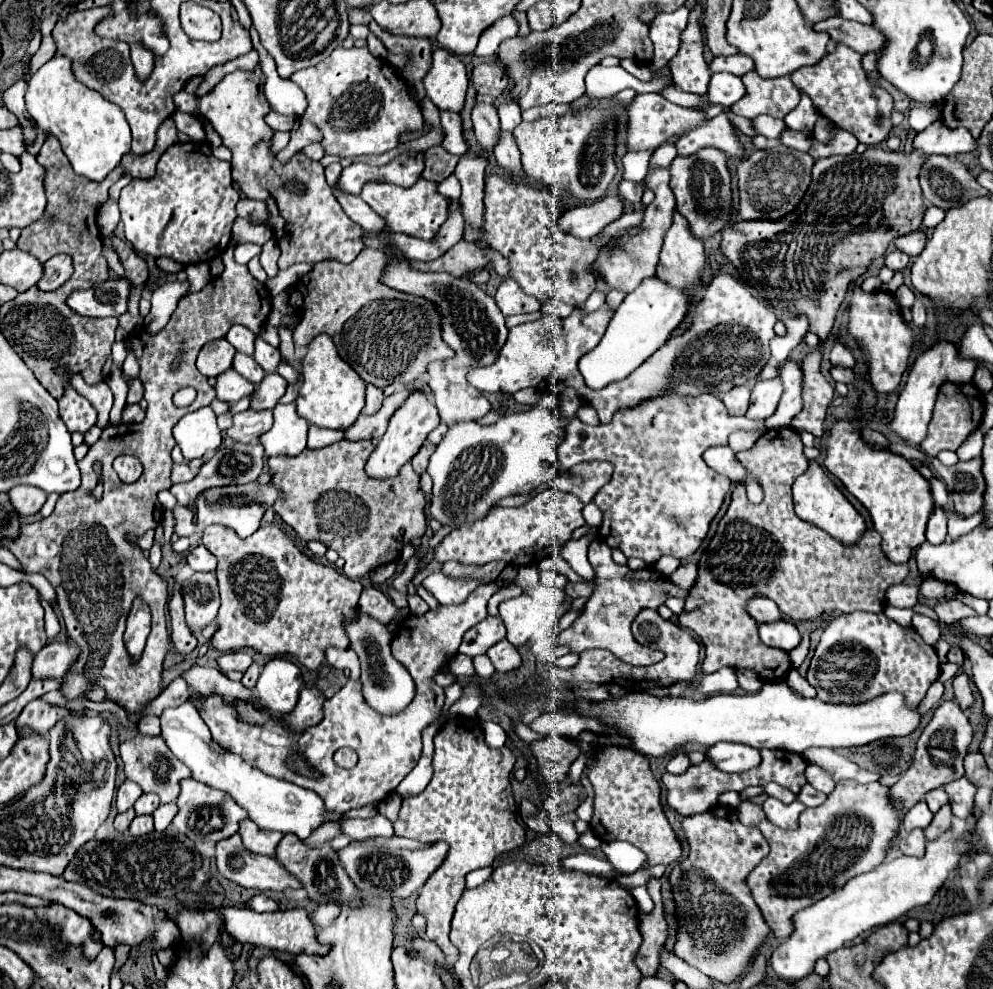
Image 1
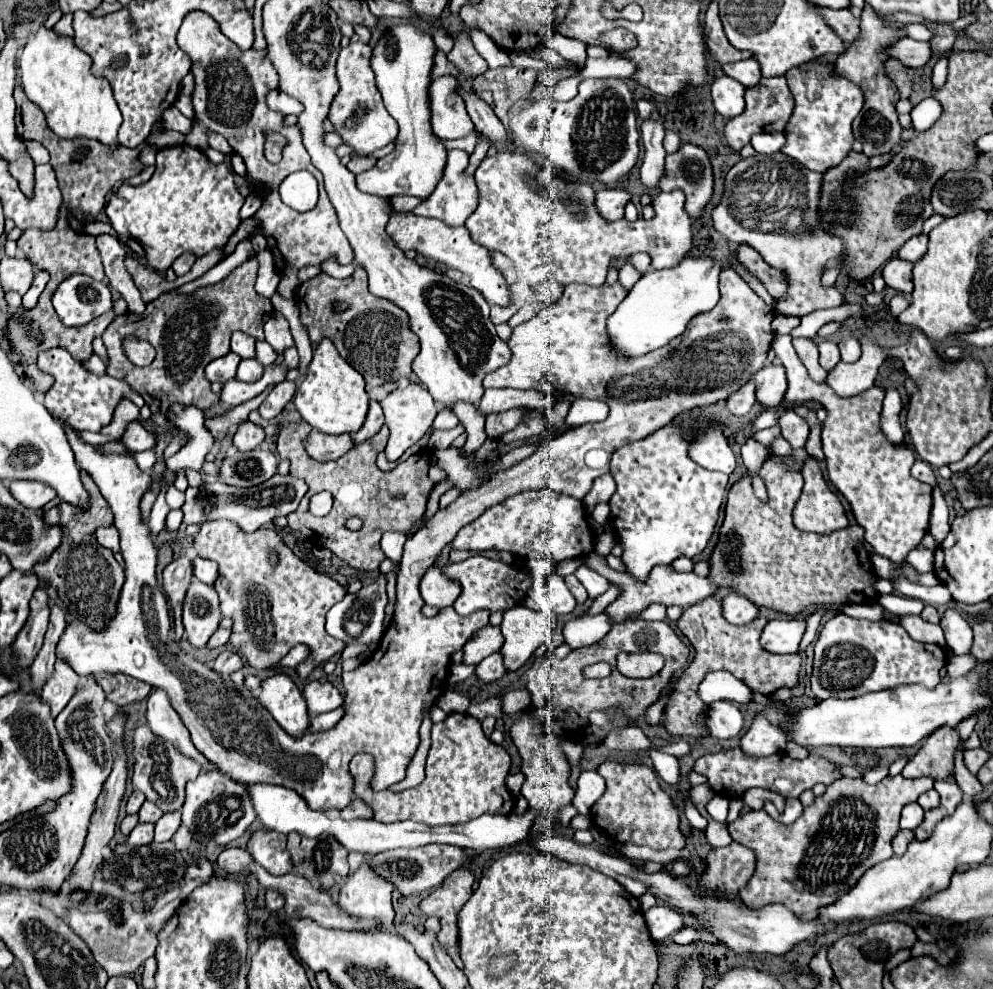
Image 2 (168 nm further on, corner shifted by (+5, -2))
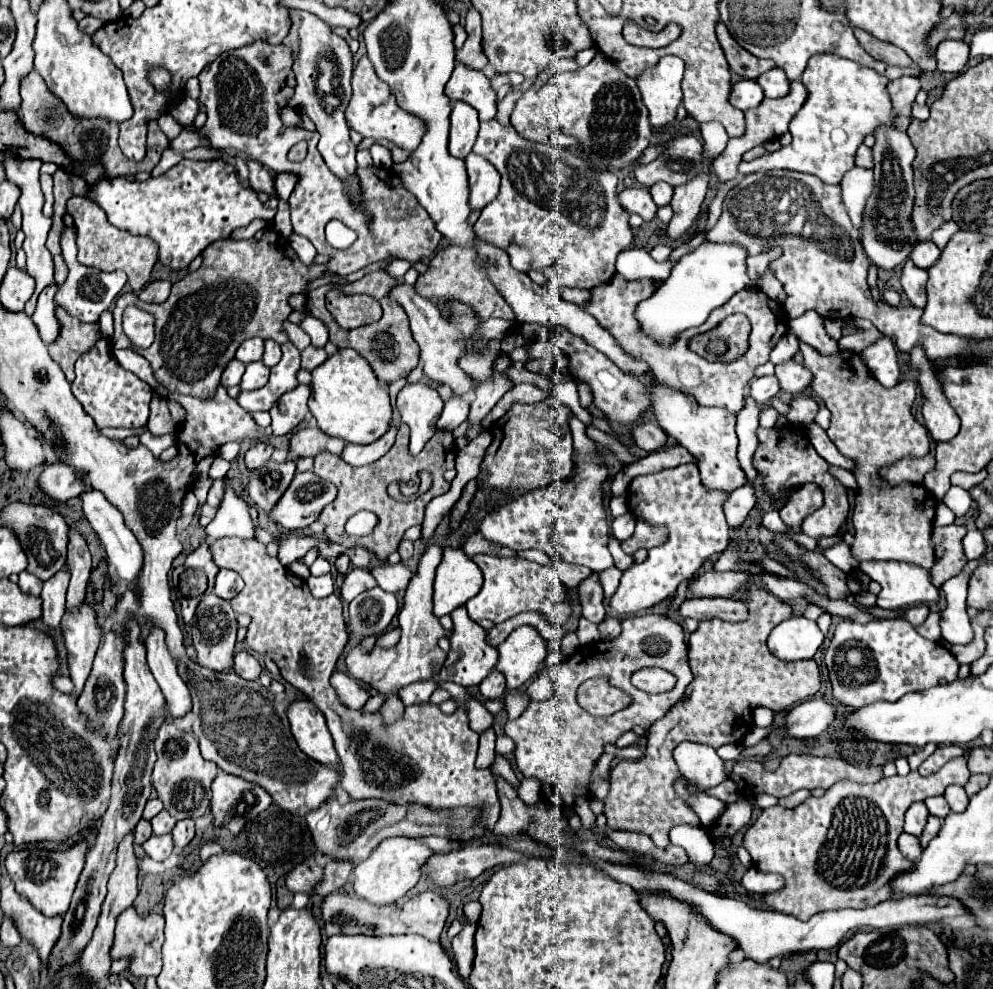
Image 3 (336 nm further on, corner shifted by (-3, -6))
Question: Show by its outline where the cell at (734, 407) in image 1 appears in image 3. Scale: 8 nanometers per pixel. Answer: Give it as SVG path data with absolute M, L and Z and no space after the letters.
M758 377L758 379L752 379L750 383L750 397L758 403L758 405L764 405L768 403L776 393L778 393L778 383L776 383L776 377Z

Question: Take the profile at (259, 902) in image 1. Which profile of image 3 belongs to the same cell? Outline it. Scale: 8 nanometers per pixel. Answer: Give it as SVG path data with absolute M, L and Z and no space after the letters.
M334 861L326 863L324 865L324 879L316 883L318 887L312 889L312 895L322 895L324 897L324 895L340 889L346 883L346 877L348 877L350 869L352 869L352 863L334 863Z

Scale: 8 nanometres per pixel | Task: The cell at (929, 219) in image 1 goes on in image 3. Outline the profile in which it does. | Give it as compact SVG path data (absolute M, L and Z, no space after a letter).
M948 221L948 223L944 223L942 227L938 227L938 229L932 233L932 241L942 249L956 231L958 231L958 225L956 225L954 221Z

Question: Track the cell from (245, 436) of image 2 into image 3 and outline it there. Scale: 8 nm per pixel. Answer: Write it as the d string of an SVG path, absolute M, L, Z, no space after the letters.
M256 443L252 449L246 451L246 467L248 469L262 467L262 463L266 463L272 453L274 453L274 447L270 443Z

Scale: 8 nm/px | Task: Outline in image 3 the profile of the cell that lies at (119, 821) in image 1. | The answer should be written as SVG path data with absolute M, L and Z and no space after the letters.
M140 819L138 825L136 825L136 829L134 829L134 843L136 843L136 845L142 845L150 835L152 835L150 823L148 823L146 819Z

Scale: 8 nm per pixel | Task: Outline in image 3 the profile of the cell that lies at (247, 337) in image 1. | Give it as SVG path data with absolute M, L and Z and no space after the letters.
M252 337L246 339L238 351L236 351L236 359L240 359L242 363L252 363L252 361L260 361L264 355L264 339L260 337Z

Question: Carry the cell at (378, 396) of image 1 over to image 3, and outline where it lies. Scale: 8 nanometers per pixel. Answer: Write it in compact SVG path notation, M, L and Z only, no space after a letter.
M392 423L390 429L374 443L368 445L346 445L346 449L342 451L342 459L350 465L368 465L374 463L376 459L382 457L382 453L386 453L396 437L396 425Z

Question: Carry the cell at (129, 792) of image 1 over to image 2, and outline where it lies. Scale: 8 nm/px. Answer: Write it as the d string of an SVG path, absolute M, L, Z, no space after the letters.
M134 791L134 793L130 795L128 803L126 803L126 813L138 813L144 801L146 801L146 797L144 797L140 791Z

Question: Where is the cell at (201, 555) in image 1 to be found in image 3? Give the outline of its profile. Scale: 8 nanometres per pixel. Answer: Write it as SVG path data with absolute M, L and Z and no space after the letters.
M220 569L216 575L216 583L214 583L214 593L222 599L232 599L240 589L244 587L242 579L238 573L230 571L230 569Z

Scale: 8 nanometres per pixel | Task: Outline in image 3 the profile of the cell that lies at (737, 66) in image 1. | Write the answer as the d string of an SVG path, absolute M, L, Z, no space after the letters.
M778 67L762 73L756 79L756 83L764 89L764 97L782 97L790 89L790 81L786 79L784 71L780 71Z

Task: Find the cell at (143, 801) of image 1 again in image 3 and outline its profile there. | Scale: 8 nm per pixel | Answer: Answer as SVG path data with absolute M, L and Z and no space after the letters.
M160 811L150 823L152 823L152 831L154 831L154 835L164 835L164 833L170 833L170 831L172 831L176 819L170 817L168 811Z

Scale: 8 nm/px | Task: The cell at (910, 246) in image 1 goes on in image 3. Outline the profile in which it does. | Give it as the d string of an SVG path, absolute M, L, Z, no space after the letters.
M922 241L922 243L916 243L912 253L910 253L910 259L916 267L920 269L928 269L930 265L936 263L936 259L940 257L940 249L932 243L932 241Z

